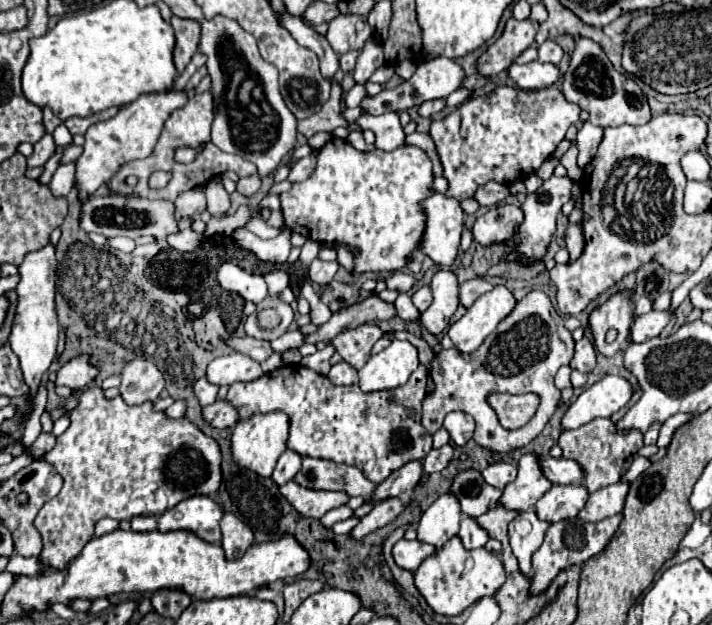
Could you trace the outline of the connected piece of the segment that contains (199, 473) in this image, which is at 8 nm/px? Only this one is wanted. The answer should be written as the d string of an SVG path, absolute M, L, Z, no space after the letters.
M88 387L78 397L78 405L72 409L70 419L70 427L58 437L54 449L44 455L62 475L64 487L38 511L34 521L44 541L40 563L48 565L52 571L62 571L70 559L82 551L94 537L94 525L100 519L112 517L130 521L134 515L160 515L178 505L184 497L192 497L192 493L212 495L220 487L220 447L200 433L186 417L168 419L164 413L156 413L150 401L130 407L122 397L106 399L102 387Z

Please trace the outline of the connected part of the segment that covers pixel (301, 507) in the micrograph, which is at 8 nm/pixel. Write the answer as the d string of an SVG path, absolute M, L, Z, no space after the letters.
M288 481L280 487L280 493L290 501L290 505L304 517L320 519L330 509L336 509L340 505L348 503L348 493L344 491L318 491L318 489L306 489L298 485L296 481Z

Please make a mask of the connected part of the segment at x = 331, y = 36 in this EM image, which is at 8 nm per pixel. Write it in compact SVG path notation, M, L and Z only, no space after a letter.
M340 15L330 21L326 39L336 55L360 51L364 41L372 35L372 27L362 15Z

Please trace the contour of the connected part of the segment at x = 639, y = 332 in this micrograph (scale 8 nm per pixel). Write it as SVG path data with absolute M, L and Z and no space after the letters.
M650 311L646 315L640 315L640 317L634 319L630 339L634 343L642 343L642 341L654 339L654 337L660 335L660 331L666 327L668 321L670 321L670 313L668 311Z

